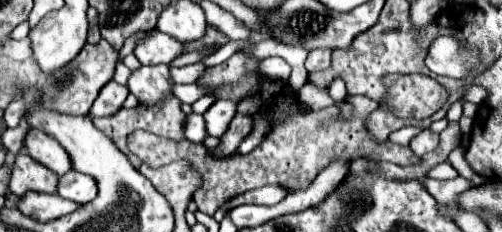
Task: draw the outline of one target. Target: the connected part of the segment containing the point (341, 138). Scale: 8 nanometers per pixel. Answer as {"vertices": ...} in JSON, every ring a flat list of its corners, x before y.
{"vertices":[[330,106,326,110,318,110,318,112,308,110,308,108,302,108,302,110,306,110,306,114,302,114,302,118,294,118,294,122,282,122,282,126,272,126,272,130,264,138,264,142,250,154,232,154,232,156,226,156,226,158,216,158,216,156,210,154,210,150,204,144,194,144,190,140,170,142,166,138,158,138,154,134,142,132,142,130,136,130,136,132,132,132,128,136,128,148,130,148,132,154,136,154,150,168,160,168,164,164,170,164,170,162,178,160,178,158,186,158,200,172,200,176,204,178,202,188,194,194,194,202,196,202,198,210,208,214,208,216,212,216,218,210,218,206,222,202,230,200,232,196,244,194,244,192,254,190,254,188,262,188,266,184,276,184,276,186,282,186,286,190,304,190,304,188,308,188,312,184,312,180,318,176,318,172,322,172,334,160,352,162,356,158,376,158,376,160,388,160,388,162,394,162,394,164,400,164,400,166,416,164,416,154,408,146,398,146,398,144,392,144,390,140,386,140,384,144,376,144,366,134,366,128,364,128,366,120,364,118,342,120,342,118,338,118,338,108,336,106]]}

